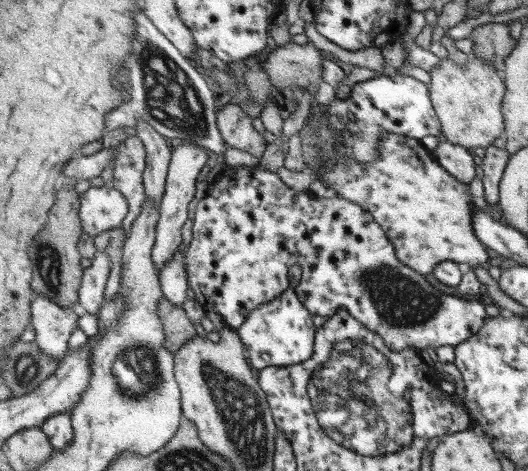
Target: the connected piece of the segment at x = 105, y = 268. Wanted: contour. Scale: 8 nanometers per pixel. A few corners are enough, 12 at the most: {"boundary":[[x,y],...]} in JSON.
{"boundary":[[96,252],[85,268],[79,308],[96,315],[104,305],[113,259]]}

